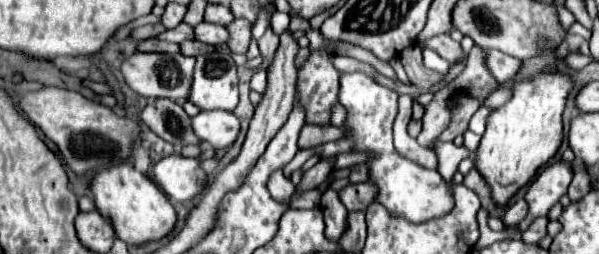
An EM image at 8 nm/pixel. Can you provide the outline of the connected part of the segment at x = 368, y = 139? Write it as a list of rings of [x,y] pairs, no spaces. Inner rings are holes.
[[[362,71],[340,73],[338,103],[346,109],[344,129],[346,137],[354,141],[352,153],[370,153],[370,159],[366,161],[368,181],[378,189],[376,201],[386,205],[392,217],[404,217],[406,221],[412,223],[424,223],[428,219],[442,217],[452,209],[454,201],[440,173],[402,157],[394,149],[392,125],[398,113],[397,93],[380,85],[376,79]]]

